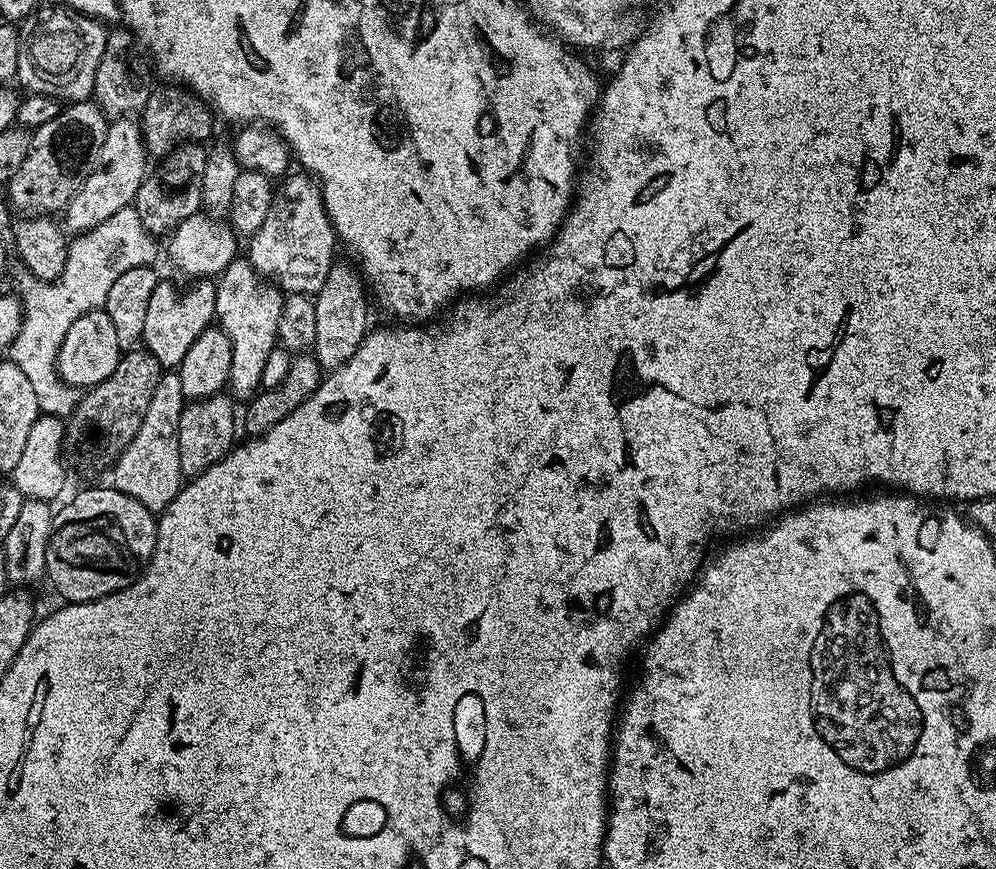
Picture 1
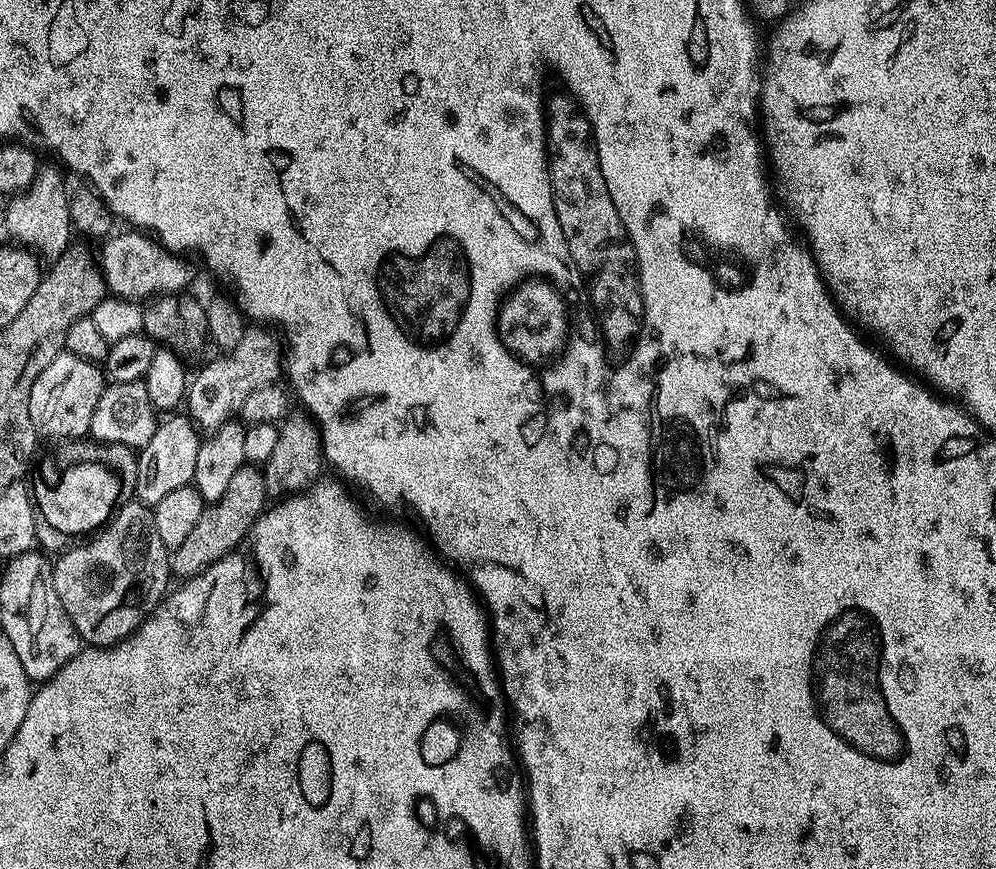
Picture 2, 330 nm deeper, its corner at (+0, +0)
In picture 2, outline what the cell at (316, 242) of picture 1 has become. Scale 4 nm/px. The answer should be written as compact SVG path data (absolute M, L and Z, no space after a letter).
M249 327L235 349L221 355L221 360L212 360L209 364L202 365L200 373L193 380L191 377L186 388L186 412L192 423L201 429L219 429L231 417L228 415L239 409L250 391L267 381L272 376L271 372L276 372L279 368L281 371L282 348L278 340L277 344L270 333Z

